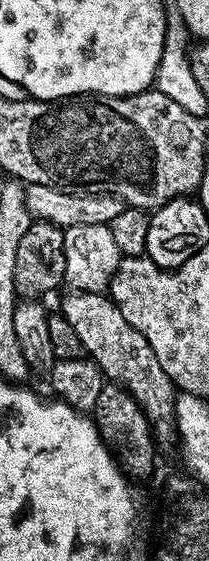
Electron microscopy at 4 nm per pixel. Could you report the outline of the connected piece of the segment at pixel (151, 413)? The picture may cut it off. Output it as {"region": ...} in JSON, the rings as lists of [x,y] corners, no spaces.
{"region":[[[78,292],[67,293],[64,300],[62,315],[70,326],[74,326],[78,338],[82,342],[85,353],[98,365],[104,373],[105,381],[121,384],[132,397],[142,406],[148,415],[148,421],[154,426],[157,437],[172,436],[174,432],[173,416],[176,410],[178,389],[172,380],[162,370],[162,362],[150,350],[150,342],[126,322],[122,310],[112,301],[111,295],[104,292]]]}

